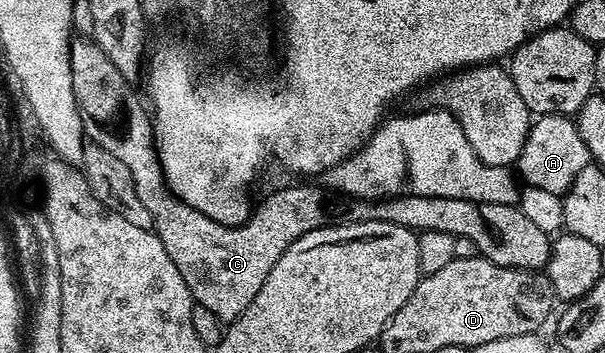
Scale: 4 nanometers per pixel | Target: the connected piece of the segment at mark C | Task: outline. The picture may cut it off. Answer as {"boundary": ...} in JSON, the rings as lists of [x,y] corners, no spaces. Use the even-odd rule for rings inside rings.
{"boundary":[[[75,36],[70,42],[70,62],[72,63],[72,91],[76,94],[76,107],[80,111],[82,131],[87,142],[94,142],[108,151],[128,167],[135,184],[137,198],[144,203],[148,215],[152,215],[153,231],[164,243],[164,251],[168,251],[172,263],[176,263],[176,271],[184,275],[184,283],[188,283],[188,291],[194,296],[197,304],[208,307],[212,315],[216,315],[223,323],[235,321],[239,315],[256,299],[260,287],[264,287],[264,279],[268,279],[268,271],[276,267],[276,259],[300,239],[300,235],[308,235],[308,231],[324,229],[327,225],[335,224],[336,219],[344,225],[352,223],[396,223],[400,227],[408,227],[424,233],[447,233],[455,237],[472,239],[476,243],[479,254],[500,267],[513,269],[545,270],[550,259],[551,234],[540,231],[519,209],[517,204],[501,205],[500,203],[480,203],[455,197],[425,197],[407,193],[400,197],[384,197],[367,199],[365,197],[335,196],[329,188],[318,185],[286,185],[275,193],[270,193],[262,202],[253,206],[253,213],[244,224],[224,226],[214,222],[207,215],[196,211],[196,207],[188,207],[166,185],[162,176],[162,164],[158,151],[154,147],[154,127],[147,106],[134,94],[135,86],[126,81],[116,65],[104,51],[95,43],[93,37]]]}

